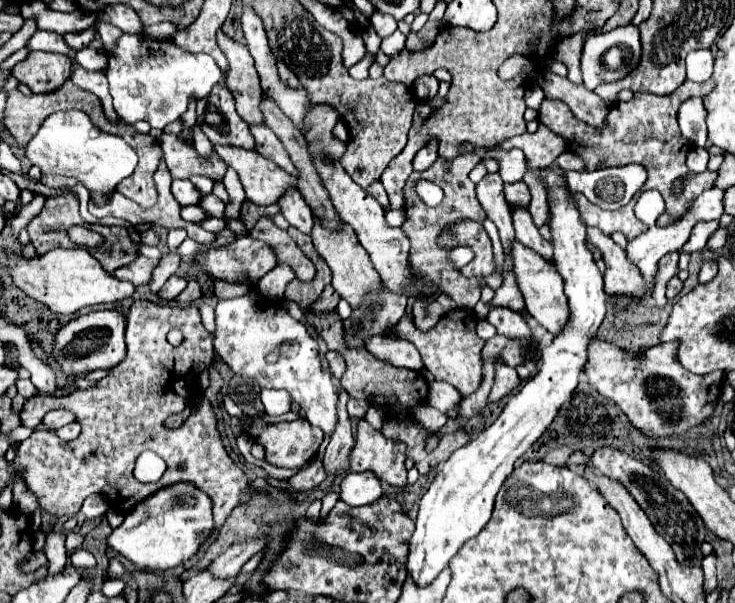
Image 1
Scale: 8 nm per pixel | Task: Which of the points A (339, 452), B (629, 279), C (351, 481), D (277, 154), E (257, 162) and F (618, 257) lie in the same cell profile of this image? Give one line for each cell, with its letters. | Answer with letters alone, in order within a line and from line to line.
A
B F
C
D
E

